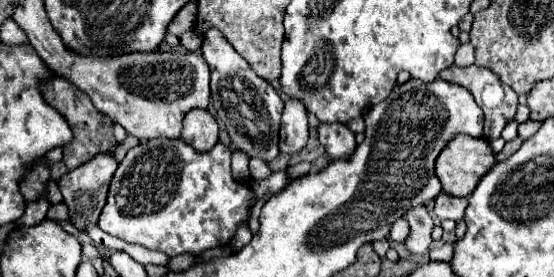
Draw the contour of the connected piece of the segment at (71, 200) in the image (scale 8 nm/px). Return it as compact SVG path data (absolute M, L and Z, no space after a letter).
M98 154L94 156L90 162L82 164L80 168L76 170L70 170L68 174L64 174L60 180L58 180L58 188L64 196L64 204L68 206L68 216L70 216L70 222L72 226L78 230L78 232L84 232L84 228L88 224L96 224L104 204L106 204L106 198L108 198L108 186L110 186L110 180L116 172L116 160L112 158L112 154Z

